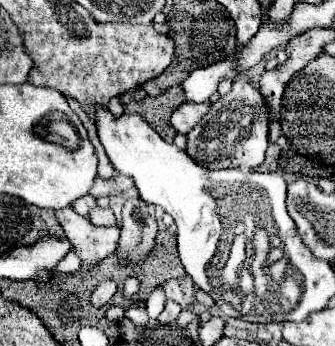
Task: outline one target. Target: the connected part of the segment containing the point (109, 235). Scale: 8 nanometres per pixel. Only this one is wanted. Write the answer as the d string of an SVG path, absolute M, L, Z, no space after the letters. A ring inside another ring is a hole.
M74 209L56 211L56 219L72 247L76 247L76 255L82 259L82 271L92 271L116 251L118 227L96 227Z

